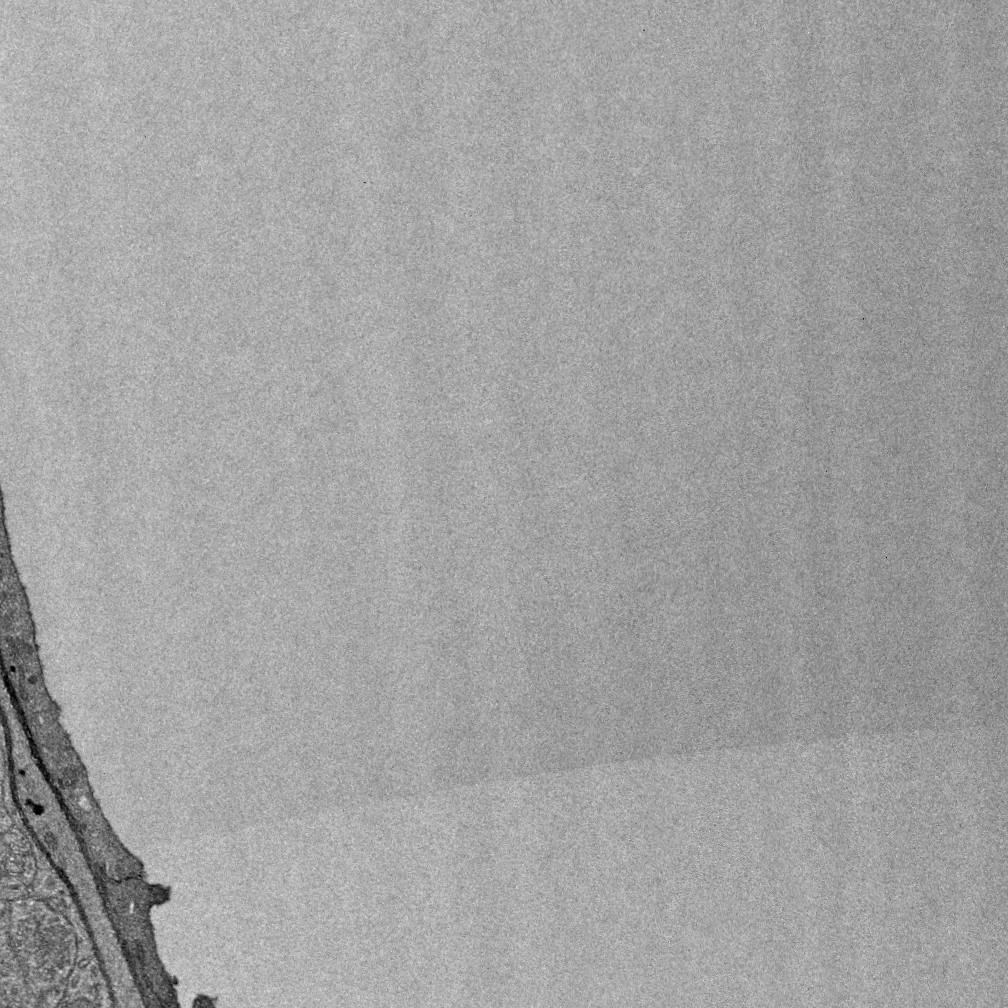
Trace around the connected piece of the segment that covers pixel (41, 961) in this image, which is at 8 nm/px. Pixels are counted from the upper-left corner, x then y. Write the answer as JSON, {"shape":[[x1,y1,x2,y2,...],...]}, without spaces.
{"shape":[[28,895,9,903,10,946,25,973,29,992,36,998,55,986,64,983,69,976,76,957,76,936,63,913,55,912,46,900]]}

